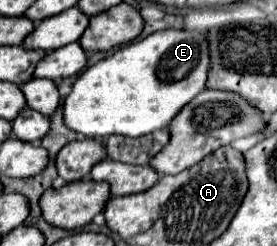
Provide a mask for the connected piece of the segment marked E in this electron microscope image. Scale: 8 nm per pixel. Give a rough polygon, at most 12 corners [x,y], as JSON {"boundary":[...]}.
{"boundary":[[169,29],[85,69],[63,123],[165,129],[205,89],[205,33]]}

